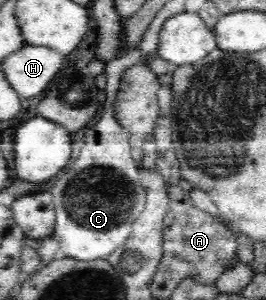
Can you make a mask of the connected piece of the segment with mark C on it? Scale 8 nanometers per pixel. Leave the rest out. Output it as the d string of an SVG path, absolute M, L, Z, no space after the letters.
M138 44L134 48L130 48L126 54L105 63L106 100L102 103L102 114L86 127L84 146L82 146L78 158L70 162L60 178L56 180L56 184L49 189L56 207L54 234L64 257L81 261L107 259L112 252L117 251L125 244L125 240L131 235L132 224L144 210L146 189L142 187L138 165L132 159L134 146L130 145L130 134L118 123L113 110L122 73L128 67L141 61L143 58Z

